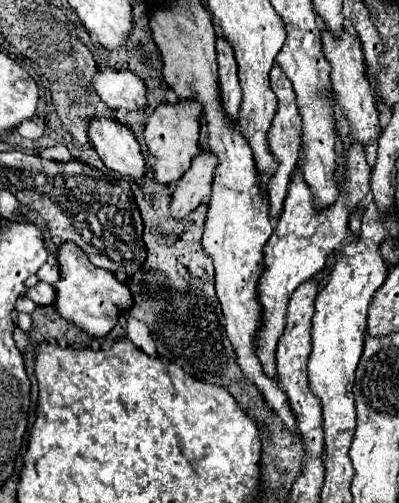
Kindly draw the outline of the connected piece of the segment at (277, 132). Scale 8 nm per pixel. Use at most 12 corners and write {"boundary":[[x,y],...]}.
{"boundary":[[276,63],[270,85],[278,113],[268,141],[278,161],[270,215],[280,217],[286,185],[300,159],[300,113],[292,83]]}

